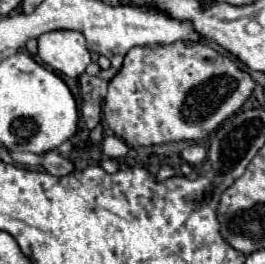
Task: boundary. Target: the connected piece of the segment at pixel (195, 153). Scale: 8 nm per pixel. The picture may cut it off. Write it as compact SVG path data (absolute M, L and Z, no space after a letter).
M188 146L188 148L184 148L182 158L184 158L188 164L200 166L200 164L206 160L206 150L204 150L202 146Z

